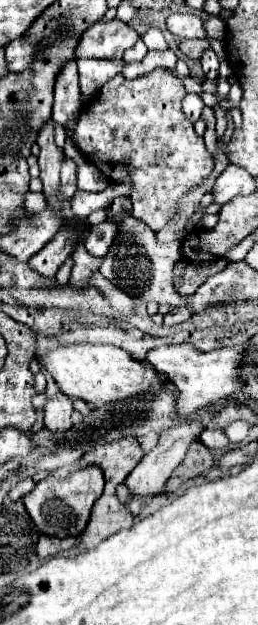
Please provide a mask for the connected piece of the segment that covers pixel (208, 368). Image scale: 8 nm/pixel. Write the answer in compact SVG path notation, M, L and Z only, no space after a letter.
M190 343L182 345L164 345L156 347L146 355L148 363L152 363L160 373L172 375L172 383L178 387L178 399L176 399L176 417L188 419L196 415L200 409L208 409L210 405L216 405L220 399L230 397L232 393L238 393L242 387L242 381L238 379L242 351L234 347L214 349L214 351L196 351Z

